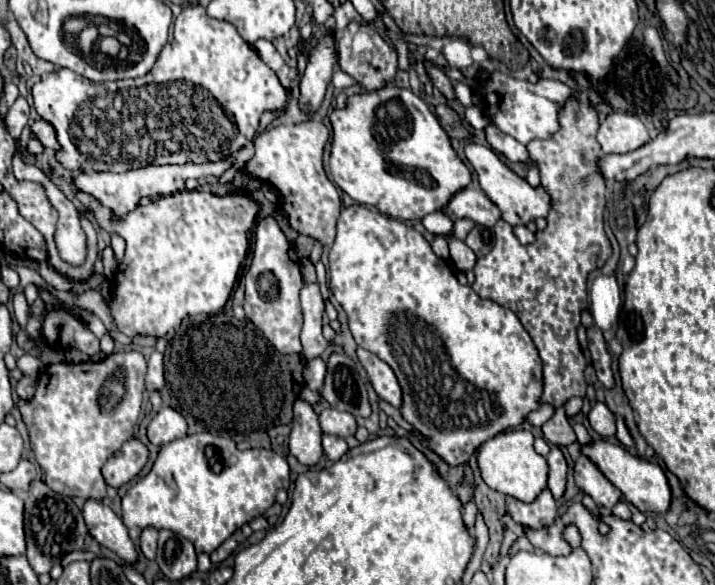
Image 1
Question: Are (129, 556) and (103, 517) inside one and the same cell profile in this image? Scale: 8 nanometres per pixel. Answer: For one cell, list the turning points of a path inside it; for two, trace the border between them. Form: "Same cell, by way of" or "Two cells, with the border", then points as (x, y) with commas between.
Same cell, by way of (118, 531)

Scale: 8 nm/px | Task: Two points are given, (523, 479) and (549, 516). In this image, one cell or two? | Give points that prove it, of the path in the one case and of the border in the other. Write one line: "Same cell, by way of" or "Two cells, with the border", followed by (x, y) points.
Two cells, with the border (506, 495), (513, 496), (522, 502), (530, 503), (547, 487)

